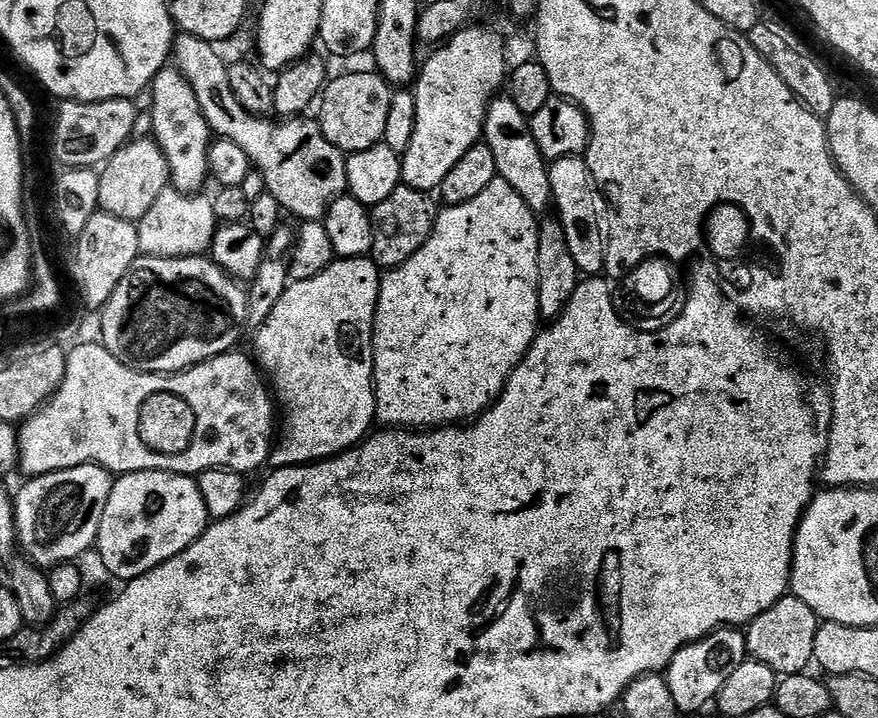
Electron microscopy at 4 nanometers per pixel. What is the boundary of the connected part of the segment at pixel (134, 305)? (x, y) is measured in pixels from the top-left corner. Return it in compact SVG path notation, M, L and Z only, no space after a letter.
M141 254L126 270L118 290L99 313L102 320L104 348L127 368L139 372L171 374L185 372L195 364L205 364L210 358L231 352L237 347L240 335L248 322L248 288L233 280L223 268L207 255L186 258L154 258Z

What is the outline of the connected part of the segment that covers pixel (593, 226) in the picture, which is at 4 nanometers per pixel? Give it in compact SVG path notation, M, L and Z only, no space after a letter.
M578 156L558 158L548 164L548 173L554 212L562 230L566 230L566 243L570 245L570 254L581 274L588 278L599 277L605 271L606 228L603 223L600 225L600 208L596 205L598 189L592 182L588 161Z

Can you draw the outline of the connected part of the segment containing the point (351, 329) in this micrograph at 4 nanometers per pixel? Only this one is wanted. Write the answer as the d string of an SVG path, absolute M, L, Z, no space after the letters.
M359 256L342 260L333 259L332 265L322 274L318 274L309 280L297 280L289 283L286 294L278 298L278 306L270 310L270 318L260 328L255 329L256 352L255 359L274 393L275 403L284 411L284 429L279 429L278 439L275 441L273 450L268 455L267 467L275 470L277 468L299 468L301 464L314 464L318 460L329 460L331 456L340 456L349 448L355 448L373 431L374 421L377 419L376 414L376 386L372 382L374 374L374 358L372 357L372 335L376 329L376 307L378 306L378 294L380 293L380 278L382 272L368 256Z

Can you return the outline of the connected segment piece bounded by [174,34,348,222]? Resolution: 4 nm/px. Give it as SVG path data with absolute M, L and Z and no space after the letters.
M180 34L174 40L174 64L180 69L180 73L190 82L194 94L198 97L198 106L202 106L202 114L206 118L209 128L221 140L233 140L242 146L246 158L250 158L253 169L260 172L265 180L267 192L274 198L278 198L281 209L292 216L297 216L297 221L306 220L323 221L328 207L340 196L348 191L346 182L346 156L322 134L319 123L315 119L288 118L277 128L272 128L272 120L250 114L242 110L238 98L234 98L234 90L230 90L230 78L228 77L228 64L219 56L217 45L203 40L197 36Z

